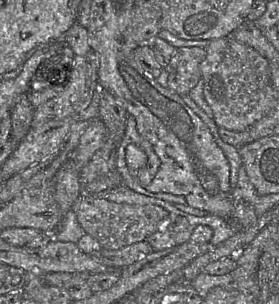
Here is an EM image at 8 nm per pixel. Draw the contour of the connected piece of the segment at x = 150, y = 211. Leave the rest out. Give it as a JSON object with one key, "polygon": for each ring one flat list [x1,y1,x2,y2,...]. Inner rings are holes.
{"polygon":[[80,196,74,203,72,211,85,233,94,238,104,250,117,250,145,241,168,217,168,212,158,205,117,203,93,196]]}

